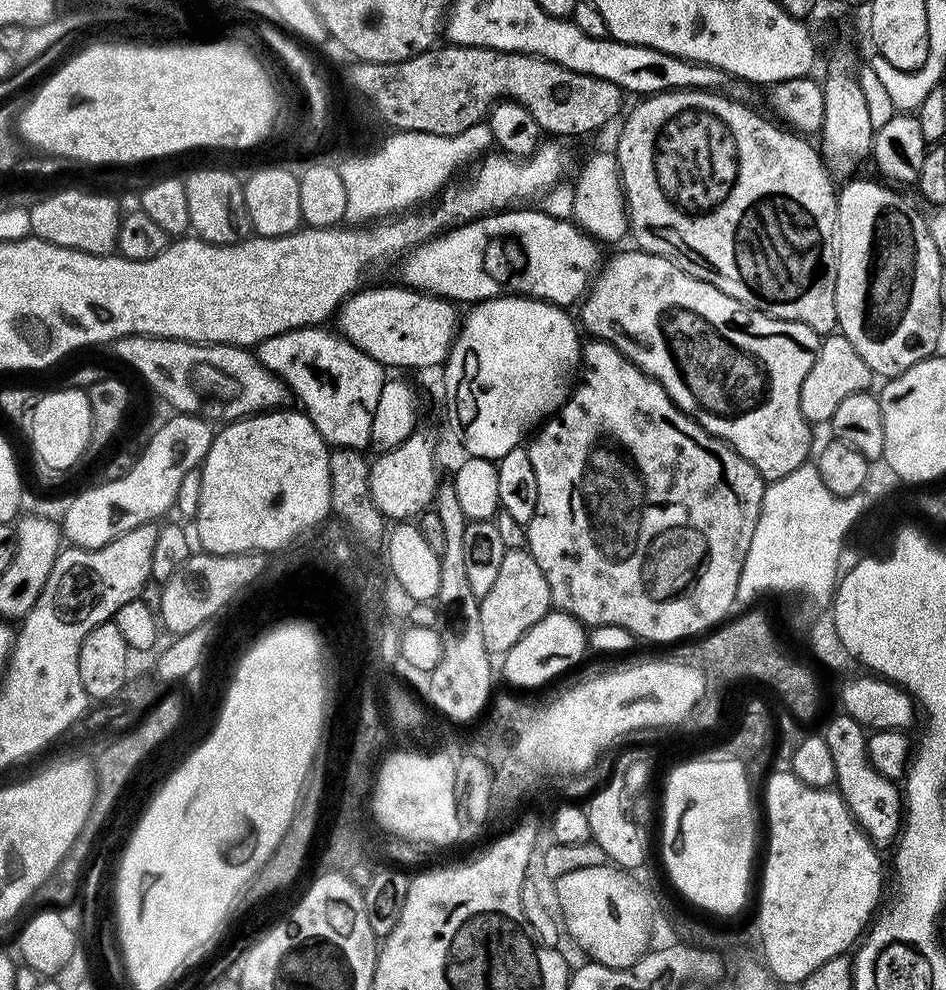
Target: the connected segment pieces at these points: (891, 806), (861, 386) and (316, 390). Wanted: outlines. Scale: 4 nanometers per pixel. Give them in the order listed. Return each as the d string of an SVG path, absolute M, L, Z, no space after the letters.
M837 714L822 729L822 735L826 746L830 746L831 757L834 758L835 787L846 802L852 819L873 844L891 845L899 837L902 827L902 792L893 781L888 780L878 770L874 770L874 766L868 761L865 729L854 718Z
M828 334L823 337L820 352L816 355L814 366L810 366L810 374L802 382L800 405L802 414L813 426L827 425L831 421L834 410L838 410L838 402L842 398L850 398L850 394L869 391L873 386L874 374L866 362L862 362L862 354L850 346L843 334Z
M322 326L292 328L280 335L272 335L255 347L254 355L268 372L274 373L285 387L301 402L305 415L311 418L315 428L330 448L365 449L371 441L370 426L373 414L381 398L382 386L386 379L385 365L370 358L361 348L354 346L337 333L330 333Z

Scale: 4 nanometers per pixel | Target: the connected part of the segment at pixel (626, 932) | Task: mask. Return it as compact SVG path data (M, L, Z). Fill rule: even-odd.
M605 863L590 866L588 869L574 870L554 880L556 886L556 904L559 919L565 933L572 935L572 940L585 952L589 961L605 964L611 968L629 968L649 951L651 942L651 920L654 915L652 900L648 892L635 880L631 871Z

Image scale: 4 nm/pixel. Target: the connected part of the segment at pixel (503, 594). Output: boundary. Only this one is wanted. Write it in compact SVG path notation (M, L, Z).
M510 548L505 551L502 566L498 566L498 578L494 578L494 586L490 586L490 590L486 590L486 594L479 597L479 601L478 619L482 625L482 642L492 654L509 652L514 642L518 642L518 638L522 638L522 634L530 630L530 626L537 624L547 612L553 611L546 574L542 574L538 562L534 562L534 558L524 548Z

